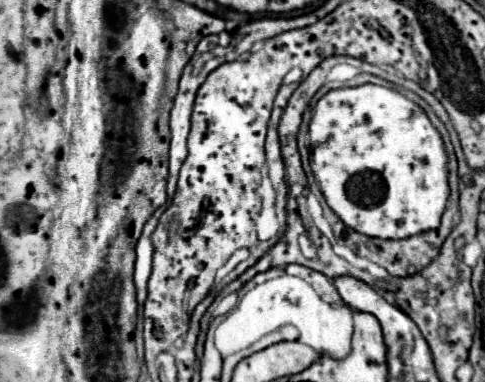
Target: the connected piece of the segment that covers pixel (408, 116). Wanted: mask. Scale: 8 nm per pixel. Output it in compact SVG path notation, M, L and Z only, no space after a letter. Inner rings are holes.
M371 83L329 91L313 109L309 139L311 171L327 205L347 227L381 239L405 239L439 227L449 197L443 141L425 111L399 91Z

